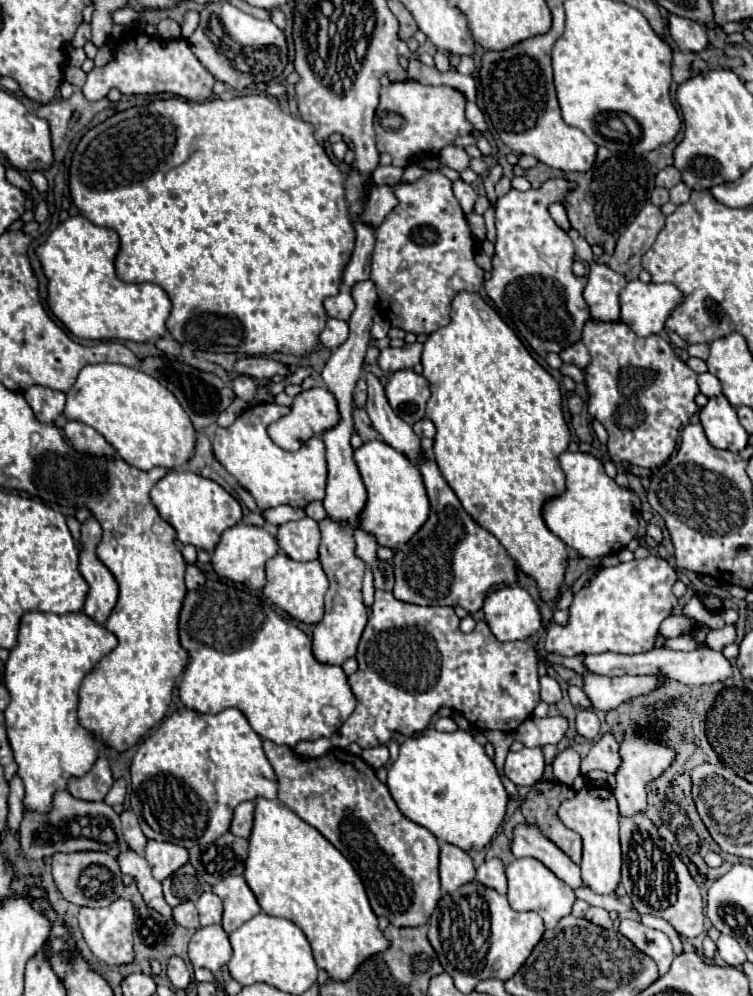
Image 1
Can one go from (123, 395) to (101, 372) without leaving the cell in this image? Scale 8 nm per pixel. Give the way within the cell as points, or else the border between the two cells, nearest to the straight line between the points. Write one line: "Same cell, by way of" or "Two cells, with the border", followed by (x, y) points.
Same cell, by way of (115, 384)

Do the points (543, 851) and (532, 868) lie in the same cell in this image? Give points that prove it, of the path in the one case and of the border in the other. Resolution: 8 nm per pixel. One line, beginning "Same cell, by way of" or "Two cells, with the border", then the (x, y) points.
Two cells, with the border (515, 858), (534, 857), (534, 859), (538, 859), (556, 877), (565, 881), (574, 890)

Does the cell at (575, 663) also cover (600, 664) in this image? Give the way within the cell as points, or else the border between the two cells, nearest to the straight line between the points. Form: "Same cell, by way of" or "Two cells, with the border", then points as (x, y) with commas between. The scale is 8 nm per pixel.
Two cells, with the border (583, 655), (583, 662), (587, 670), (596, 675), (608, 677), (624, 675), (662, 676), (665, 678)

